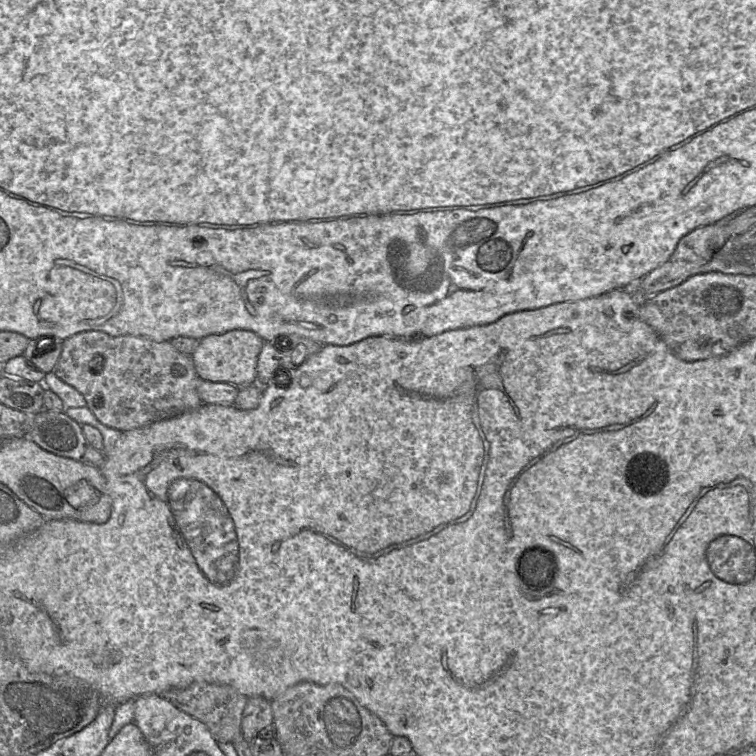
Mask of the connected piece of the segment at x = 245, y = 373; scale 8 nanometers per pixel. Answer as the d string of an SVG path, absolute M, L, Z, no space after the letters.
M235 329L200 339L191 356L201 379L231 383L240 388L257 384L256 367L264 343L265 341L251 330Z

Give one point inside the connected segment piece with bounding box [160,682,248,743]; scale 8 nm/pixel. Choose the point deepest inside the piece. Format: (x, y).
(220, 707)

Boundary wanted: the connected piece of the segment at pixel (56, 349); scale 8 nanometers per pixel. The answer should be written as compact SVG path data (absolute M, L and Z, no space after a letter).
M52 336L30 339L23 355L46 374L52 372L63 350L63 340Z

